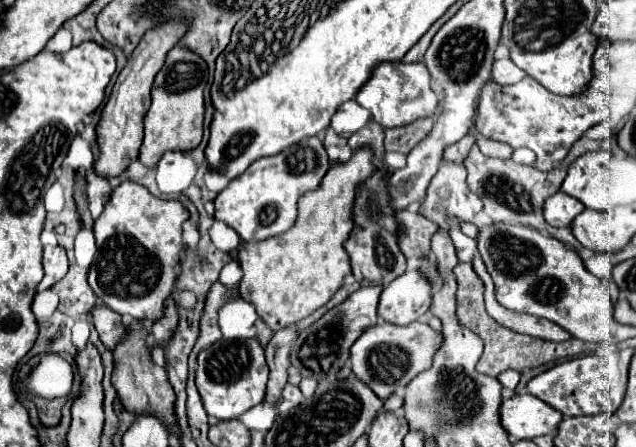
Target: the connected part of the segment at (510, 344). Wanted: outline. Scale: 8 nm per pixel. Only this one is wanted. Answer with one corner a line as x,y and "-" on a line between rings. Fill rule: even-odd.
458,263
454,273
456,273
456,279
458,279
456,317
460,319
460,325
468,327
470,331
474,331
484,341
484,353
482,353
482,357
480,357
480,361
476,365
478,373
484,373
484,375
490,375
490,377
498,377
502,371
508,371
508,369
514,369
514,371
522,373
528,367
540,367
540,365
544,365
548,361
556,361
556,359
564,359
564,357
574,357
578,353
594,347
594,345
582,343
578,339
568,339
568,341
562,341
562,343
552,343
552,341
520,335
520,333
514,333
514,331
502,327
484,309
484,283
476,275
472,263

